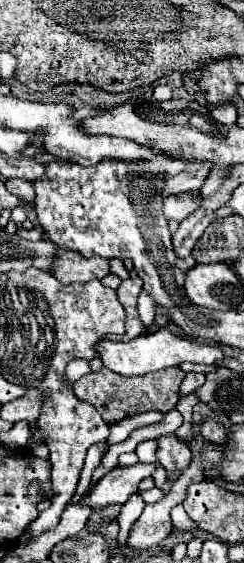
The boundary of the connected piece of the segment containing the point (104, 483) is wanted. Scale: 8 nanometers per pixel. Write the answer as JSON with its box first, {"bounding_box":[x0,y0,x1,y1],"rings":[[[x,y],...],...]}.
{"bounding_box":[82,464,160,508],"rings":[[[134,464],[134,466],[116,466],[112,472],[108,472],[100,482],[96,482],[96,486],[90,490],[88,498],[82,500],[82,504],[90,506],[90,508],[100,508],[106,504],[124,504],[128,500],[128,496],[136,490],[138,482],[146,476],[152,476],[154,470],[160,464]]]}

